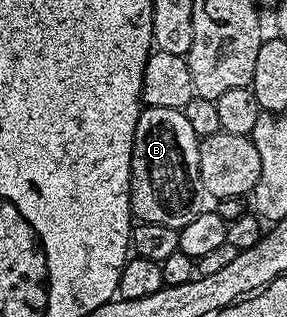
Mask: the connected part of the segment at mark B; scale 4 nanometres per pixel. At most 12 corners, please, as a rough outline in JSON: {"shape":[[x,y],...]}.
{"shape":[[141,110],[132,213],[179,229],[205,210],[183,110]]}

